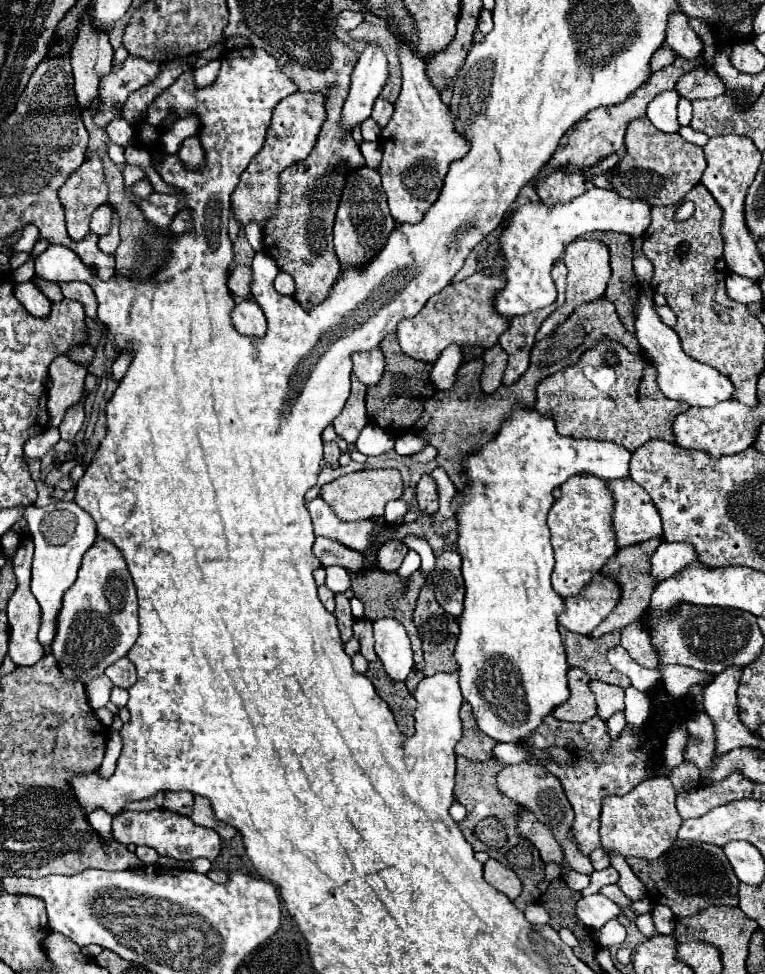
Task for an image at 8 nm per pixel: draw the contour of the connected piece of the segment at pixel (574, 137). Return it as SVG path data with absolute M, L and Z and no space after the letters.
M677 56L677 60L655 72L651 76L651 80L641 86L629 100L621 102L621 104L615 104L615 106L601 106L601 108L595 108L591 110L591 114L587 114L587 118L583 118L583 122L577 122L575 126L571 126L571 130L567 130L567 134L563 134L555 154L551 156L551 162L547 162L547 166L541 170L541 174L533 180L533 186L541 180L541 178L547 178L547 174L551 172L557 172L557 170L565 170L565 172L585 172L587 168L593 168L597 162L601 162L603 158L611 156L611 154L619 154L623 150L623 136L625 136L625 130L627 130L627 124L635 118L641 118L645 116L645 108L647 104L663 90L673 90L675 88L675 82L687 74L689 70L697 68L703 64L703 58L697 58L697 60L683 60L681 56Z

